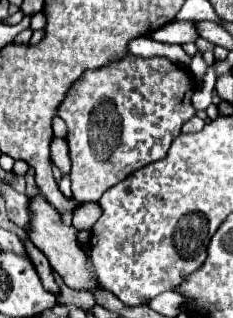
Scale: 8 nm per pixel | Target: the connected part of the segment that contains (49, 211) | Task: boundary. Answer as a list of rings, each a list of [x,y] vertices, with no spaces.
[[[41,194],[29,198],[29,210],[31,210],[29,240],[49,258],[49,264],[63,276],[65,284],[75,288],[75,290],[83,290],[83,288],[93,290],[95,286],[99,286],[89,258],[85,256],[85,252],[77,244],[77,230],[73,226],[63,224],[61,214]]]

